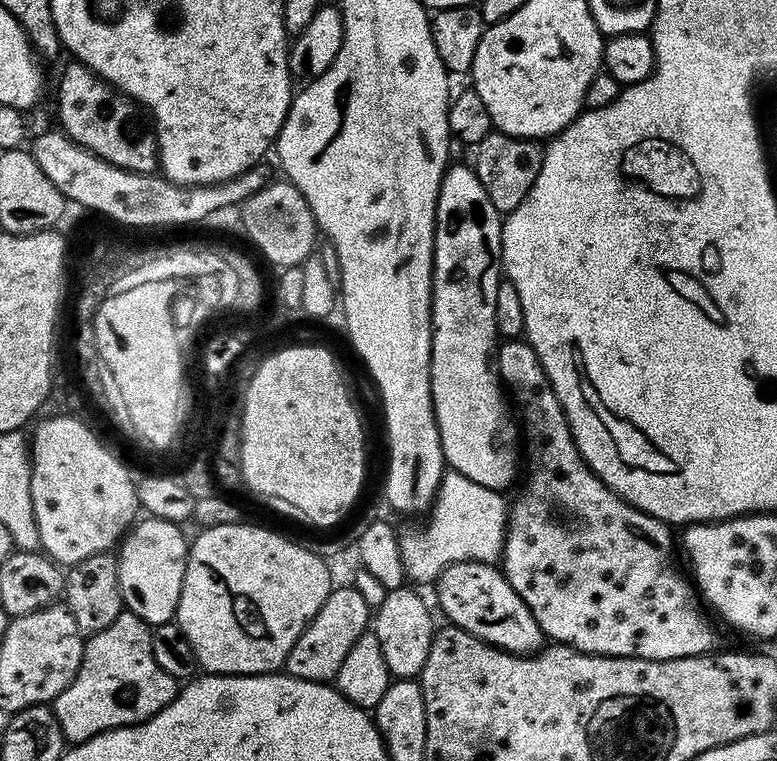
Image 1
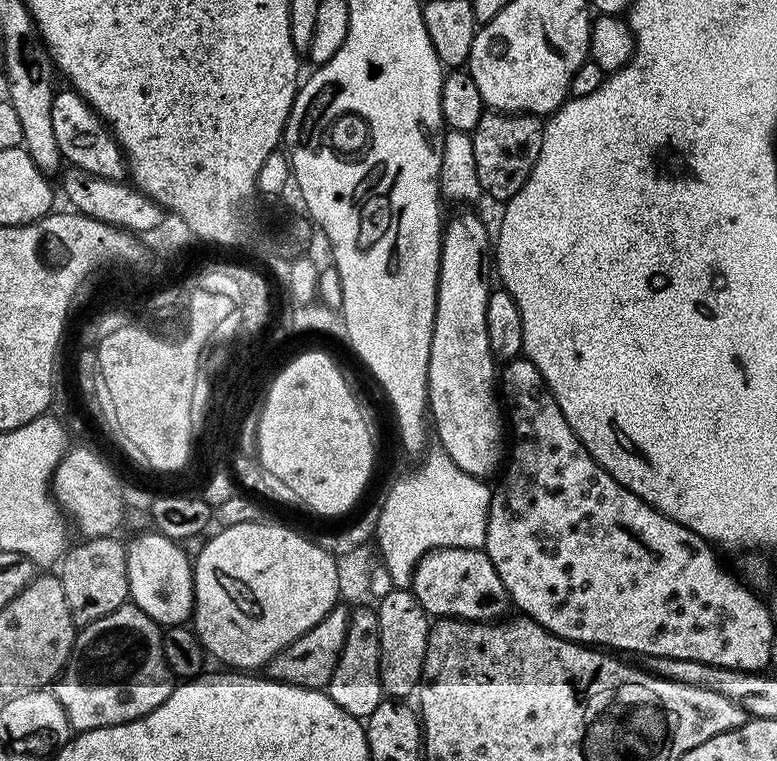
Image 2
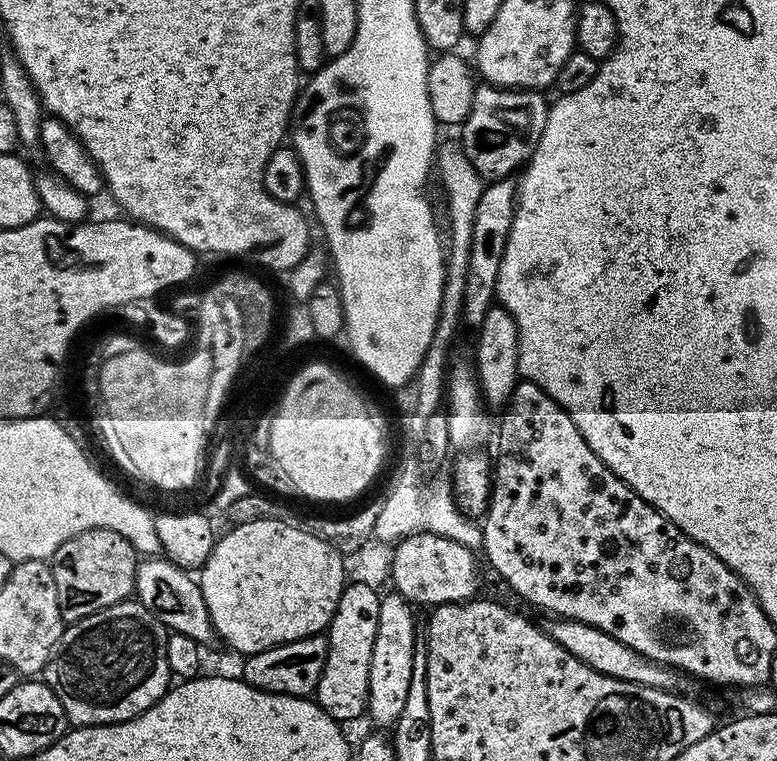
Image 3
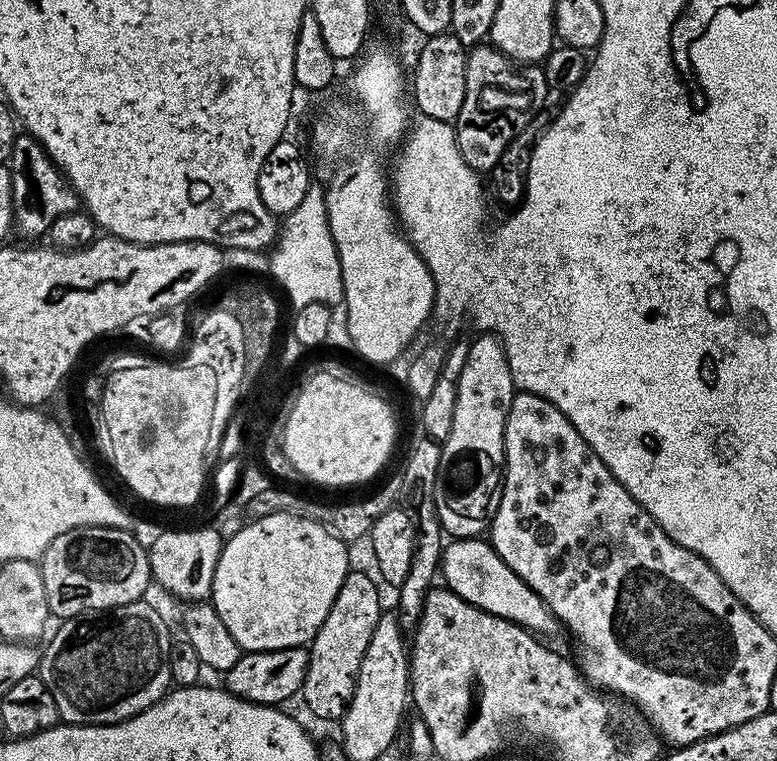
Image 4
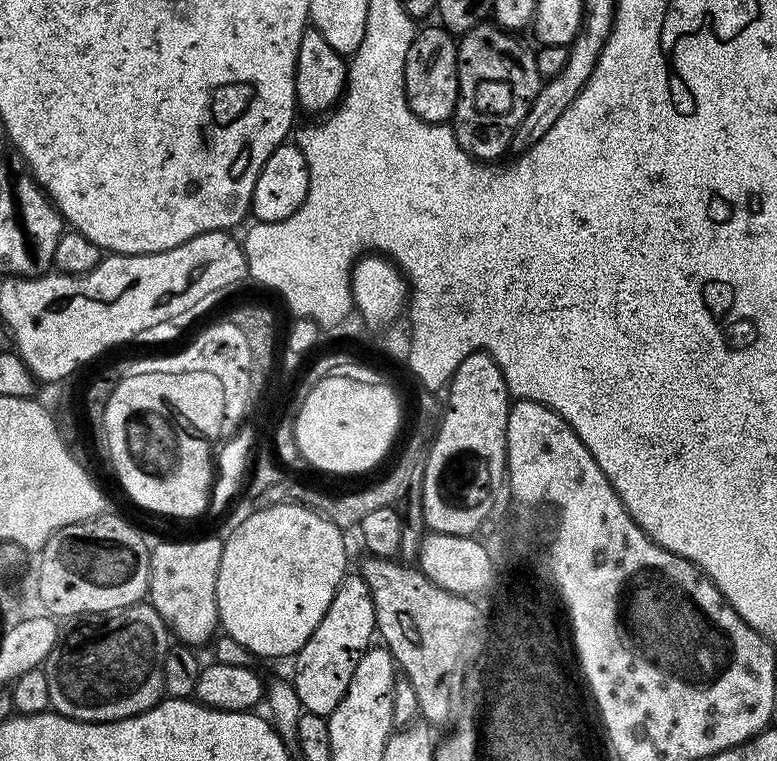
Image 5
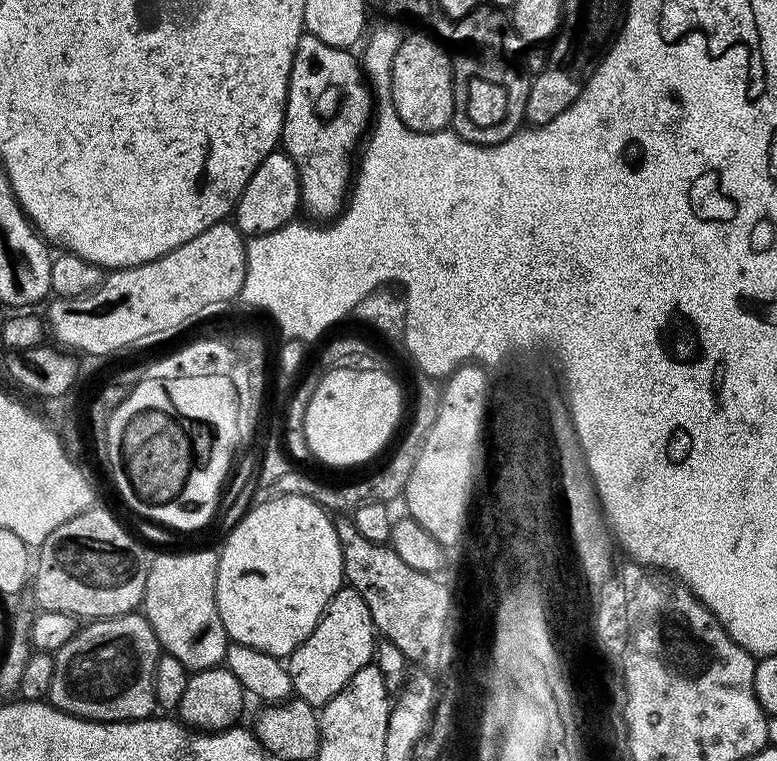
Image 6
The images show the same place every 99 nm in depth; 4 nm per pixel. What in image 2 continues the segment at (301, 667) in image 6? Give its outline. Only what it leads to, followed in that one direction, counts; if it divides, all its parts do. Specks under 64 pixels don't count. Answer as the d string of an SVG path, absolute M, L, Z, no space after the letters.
M357 607L348 617L346 642L342 646L342 654L338 658L338 666L334 666L334 674L326 689L328 697L346 714L357 718L366 718L378 710L378 706L386 699L386 693L380 681L380 635L378 634L378 618L375 607Z

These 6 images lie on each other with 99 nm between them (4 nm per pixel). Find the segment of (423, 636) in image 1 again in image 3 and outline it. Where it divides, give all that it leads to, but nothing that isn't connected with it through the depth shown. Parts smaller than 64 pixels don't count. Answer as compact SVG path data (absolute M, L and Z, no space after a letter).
M395 590L389 591L387 594L381 595L380 605L378 606L378 635L374 637L374 654L370 658L370 690L368 691L368 711L366 713L367 719L372 719L376 726L384 726L380 724L392 724L400 715L404 712L404 707L408 704L408 695L412 692L412 683L414 683L413 677L413 665L414 665L414 646L418 637L418 631L416 631L416 612L417 609L413 603L402 596L402 594Z

